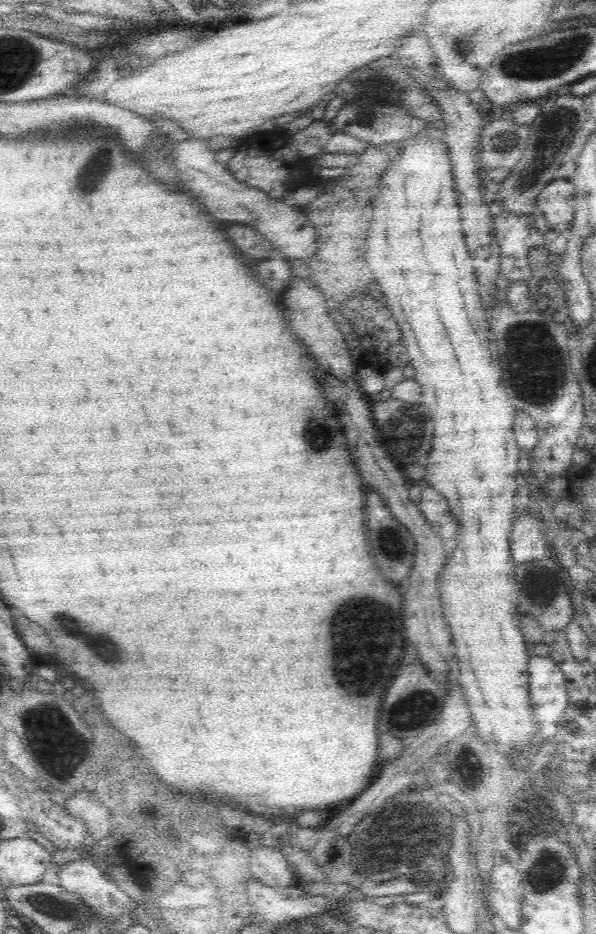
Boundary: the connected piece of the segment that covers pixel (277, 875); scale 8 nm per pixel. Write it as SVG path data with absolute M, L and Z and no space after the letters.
M250 845L250 870L252 879L266 886L286 888L295 884L293 869L278 848Z

